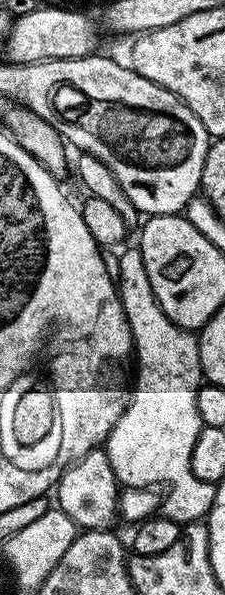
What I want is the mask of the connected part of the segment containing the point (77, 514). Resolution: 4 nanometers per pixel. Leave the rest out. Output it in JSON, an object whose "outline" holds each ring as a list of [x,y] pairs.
{"outline":[[[106,450],[84,451],[82,456],[71,464],[54,488],[53,495],[59,498],[58,510],[65,512],[75,523],[76,528],[85,531],[106,531],[114,528],[119,515],[119,494],[121,484],[109,465]]]}

